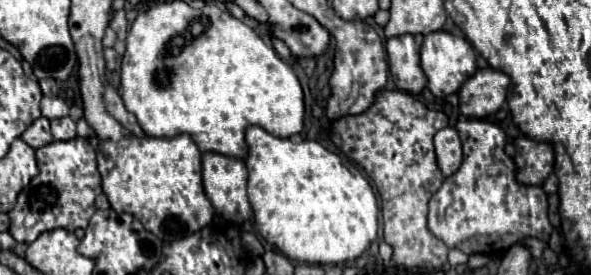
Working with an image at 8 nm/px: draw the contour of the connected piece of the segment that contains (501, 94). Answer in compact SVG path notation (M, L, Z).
M479 69L459 89L459 109L467 117L489 117L507 99L511 79L497 69Z

